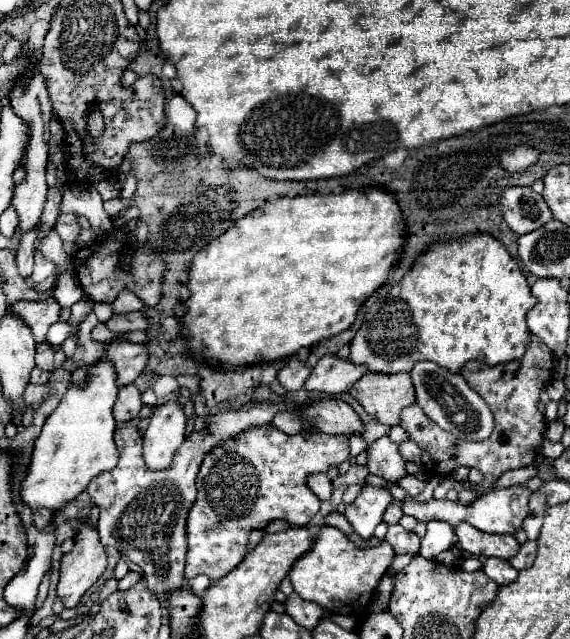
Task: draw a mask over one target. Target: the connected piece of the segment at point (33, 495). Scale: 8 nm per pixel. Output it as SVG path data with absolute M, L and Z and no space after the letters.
M96 361L90 365L86 387L68 387L62 401L42 427L32 453L30 471L22 483L22 499L30 509L48 507L60 511L66 503L76 499L94 477L116 465L116 421L112 417L112 407L118 389L112 361Z

